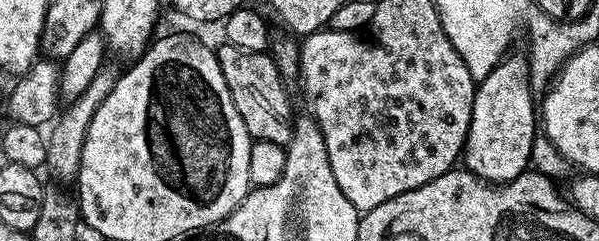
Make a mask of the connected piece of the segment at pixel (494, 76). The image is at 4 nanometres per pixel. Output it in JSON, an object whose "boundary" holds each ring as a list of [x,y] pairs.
{"boundary":[[[525,52],[514,53],[502,58],[497,67],[485,79],[477,82],[472,103],[470,130],[464,146],[464,165],[470,172],[493,183],[503,183],[516,179],[531,164],[530,152],[534,149],[534,129],[536,133],[536,93],[530,84],[530,63]]]}

